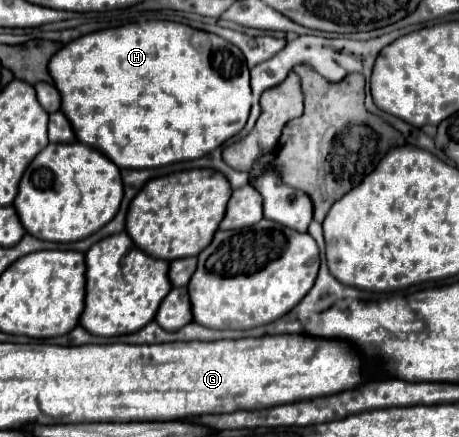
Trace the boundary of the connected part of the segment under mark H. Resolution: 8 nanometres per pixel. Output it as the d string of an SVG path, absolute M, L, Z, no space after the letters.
M144 21L144 23L130 23L124 27L116 27L116 29L104 29L104 31L94 31L88 35L82 35L74 41L70 41L68 45L64 45L60 51L54 53L54 57L50 59L50 75L54 79L56 89L62 95L62 113L68 117L68 121L72 121L76 139L84 145L90 145L94 149L100 149L100 153L104 153L108 159L112 159L118 167L124 169L154 169L154 167L164 167L170 163L178 163L178 161L192 161L198 157L204 157L208 153L212 153L216 147L220 147L224 141L228 141L230 137L234 137L236 133L240 133L248 121L250 115L250 107L252 107L252 91L250 91L250 73L248 73L248 65L244 61L244 55L240 53L240 49L232 43L228 43L226 39L214 35L214 43L210 41L200 41L206 45L206 51L198 51L196 47L192 47L192 35L188 37L188 25L182 23L174 23L174 21Z

